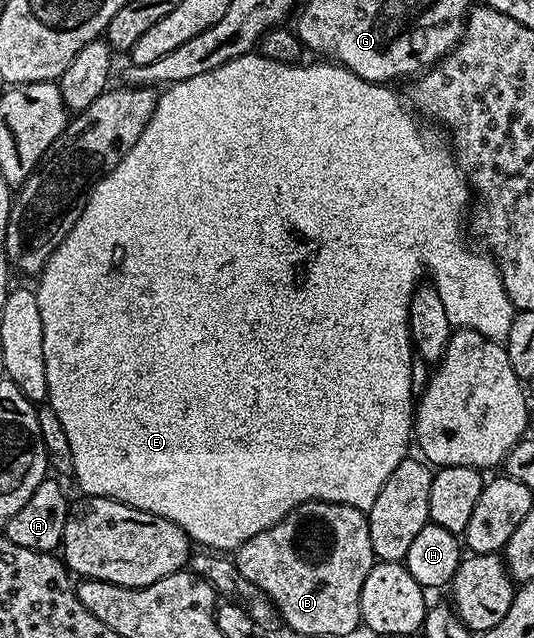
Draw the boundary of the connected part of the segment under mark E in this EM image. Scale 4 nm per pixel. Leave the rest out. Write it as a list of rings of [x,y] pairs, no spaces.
[[[253,53],[238,57],[234,61],[226,61],[226,65],[218,65],[218,69],[210,69],[210,73],[190,77],[190,81],[171,84],[165,90],[168,92],[157,98],[154,113],[146,129],[142,129],[142,137],[138,137],[134,149],[130,149],[130,153],[122,157],[122,161],[108,176],[96,182],[95,189],[88,194],[88,202],[80,211],[74,229],[70,229],[62,245],[54,249],[50,261],[38,276],[40,284],[35,284],[34,287],[38,297],[38,309],[42,309],[42,357],[46,357],[46,385],[48,386],[46,403],[58,415],[62,429],[66,431],[70,454],[73,458],[71,474],[76,475],[77,485],[84,490],[81,492],[85,496],[106,497],[130,505],[134,509],[149,511],[158,517],[166,517],[166,521],[174,521],[174,525],[181,527],[193,544],[204,549],[211,549],[216,553],[235,552],[236,548],[250,541],[250,537],[269,531],[278,521],[282,521],[284,515],[290,514],[298,505],[313,503],[315,499],[327,503],[350,505],[365,513],[374,505],[374,497],[378,497],[390,473],[394,473],[394,469],[398,469],[400,462],[409,454],[408,443],[410,447],[410,440],[414,435],[414,395],[412,399],[414,352],[408,328],[408,310],[412,293],[418,286],[416,278],[419,277],[423,267],[432,274],[431,286],[438,289],[438,297],[442,297],[442,305],[446,305],[446,317],[450,317],[453,328],[469,327],[482,333],[487,339],[504,341],[510,333],[514,314],[512,302],[504,288],[504,279],[500,275],[500,268],[497,267],[495,259],[483,250],[475,251],[464,240],[466,212],[470,207],[470,188],[463,171],[457,164],[449,140],[445,136],[443,139],[439,135],[441,134],[439,130],[436,132],[428,127],[420,127],[421,120],[409,110],[406,103],[404,108],[403,101],[391,91],[393,89],[391,86],[366,81],[347,67],[332,61],[308,62],[283,63],[267,59],[262,54]]]

